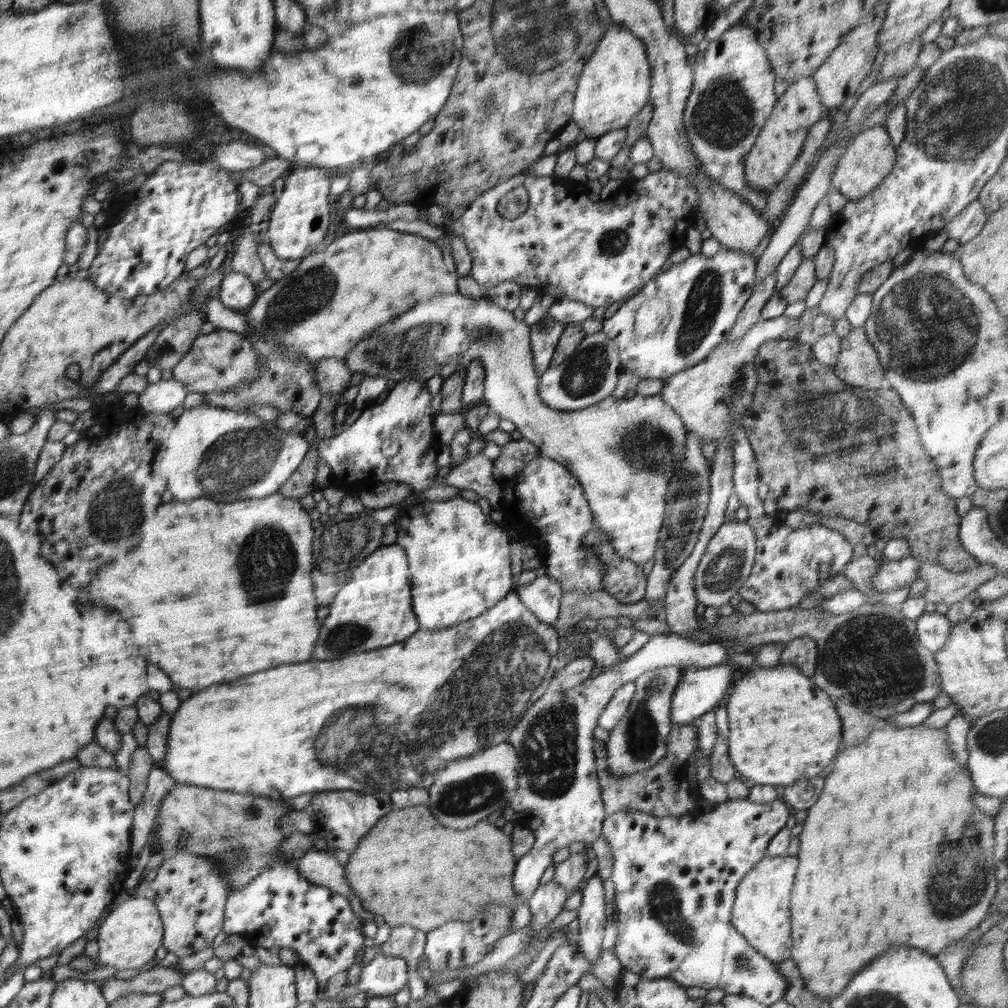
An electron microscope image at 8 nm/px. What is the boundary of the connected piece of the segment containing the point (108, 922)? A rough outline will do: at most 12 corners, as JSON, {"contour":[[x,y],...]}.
{"contour":[[130,896],[102,922],[100,964],[139,970],[163,945],[153,900]]}

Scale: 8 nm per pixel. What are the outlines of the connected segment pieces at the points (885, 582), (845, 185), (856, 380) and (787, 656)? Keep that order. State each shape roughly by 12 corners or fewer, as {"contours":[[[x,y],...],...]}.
{"contours":[[[912,556],[880,562],[870,586],[881,593],[918,578]],[[878,125],[848,142],[831,188],[848,201],[890,174],[896,149]],[[865,328],[841,337],[835,375],[855,387],[886,386]],[[800,636],[782,647],[779,665],[812,676],[819,669],[817,642]]]}

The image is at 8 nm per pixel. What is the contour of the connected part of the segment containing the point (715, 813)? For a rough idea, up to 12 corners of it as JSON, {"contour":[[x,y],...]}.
{"contour":[[618,809],[613,946],[638,979],[770,1007],[787,983],[730,923],[793,813]]}

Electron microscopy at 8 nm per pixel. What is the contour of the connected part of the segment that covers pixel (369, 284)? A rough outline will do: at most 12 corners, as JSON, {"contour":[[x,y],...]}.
{"contour":[[358,229],[245,310],[262,377],[204,404],[311,417],[316,364],[458,277],[434,240]]}

